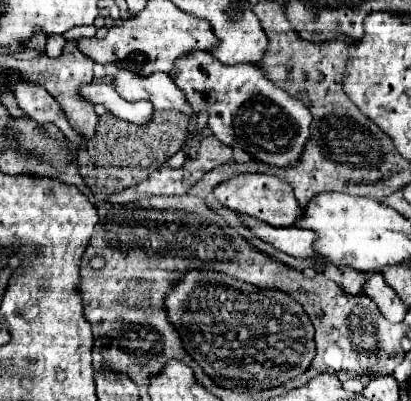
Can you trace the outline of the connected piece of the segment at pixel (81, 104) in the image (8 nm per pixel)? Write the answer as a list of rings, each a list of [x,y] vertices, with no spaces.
[[[77,39],[67,41],[67,43],[65,43],[65,49],[63,49],[63,55],[57,57],[57,61],[51,59],[51,57],[43,57],[43,59],[47,59],[47,67],[45,67],[45,63],[41,63],[41,61],[37,61],[37,59],[31,61],[31,83],[33,83],[33,85],[45,85],[45,83],[47,83],[47,93],[63,107],[69,125],[71,125],[79,135],[91,139],[91,137],[95,135],[95,125],[97,125],[97,119],[99,119],[99,117],[97,117],[95,111],[93,111],[95,105],[89,103],[89,101],[85,101],[85,99],[81,99],[79,93],[77,93],[77,89],[79,89],[81,85],[87,85],[87,83],[93,81],[93,61],[91,61],[89,57],[85,57],[85,55],[77,49],[77,43],[79,43]]]

